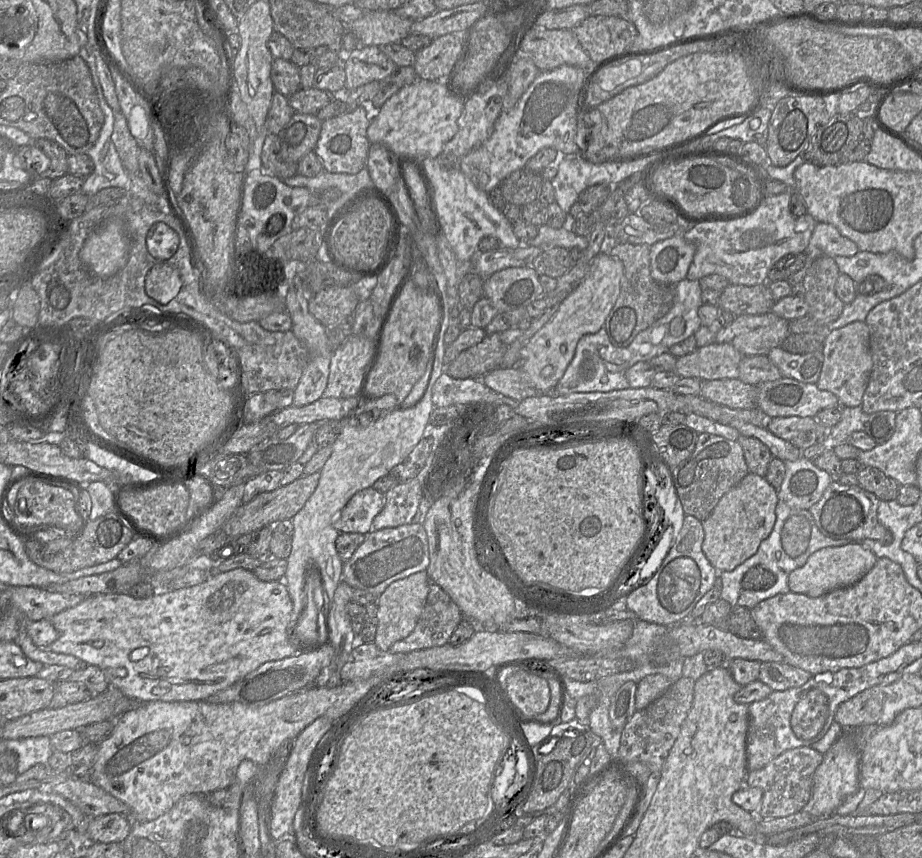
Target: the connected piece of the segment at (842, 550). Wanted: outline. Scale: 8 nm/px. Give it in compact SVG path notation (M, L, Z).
M849 543L839 547L825 547L809 556L806 563L788 576L791 592L809 597L819 597L836 588L845 587L858 582L876 564L875 554L863 547L861 543Z

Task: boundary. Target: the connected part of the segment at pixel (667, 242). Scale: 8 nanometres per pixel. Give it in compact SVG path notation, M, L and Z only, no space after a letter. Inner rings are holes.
M682 234L659 241L650 246L650 273L652 278L663 284L675 285L687 276L695 254L694 244L688 242Z

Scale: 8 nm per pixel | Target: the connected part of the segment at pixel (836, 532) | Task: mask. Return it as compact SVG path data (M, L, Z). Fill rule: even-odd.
M833 481L809 511L818 529L829 538L849 539L855 542L872 539L883 544L890 544L893 540L892 533L877 518L879 503L880 500L873 493L860 486L848 486L839 481Z

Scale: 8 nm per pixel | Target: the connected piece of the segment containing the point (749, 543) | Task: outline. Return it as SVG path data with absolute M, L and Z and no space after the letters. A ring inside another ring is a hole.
M750 472L721 497L709 517L702 522L705 534L702 550L711 565L718 572L732 571L757 552L760 543L773 530L776 521L775 510L778 501L778 490L771 486L765 477Z

